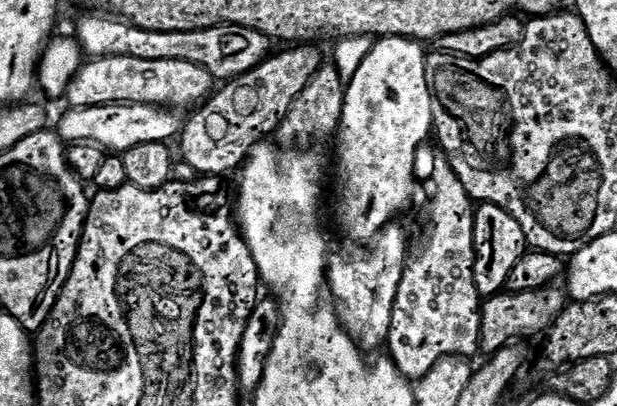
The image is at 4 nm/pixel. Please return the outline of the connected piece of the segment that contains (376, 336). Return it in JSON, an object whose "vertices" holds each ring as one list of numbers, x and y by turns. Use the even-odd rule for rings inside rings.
{"vertices":[[395,220,388,222,360,258,335,256,327,267,326,285,330,297,331,294,335,297,333,309,349,337,364,352,382,347,387,341,393,320,393,300,397,300,397,288,409,261,407,234,397,223]]}

